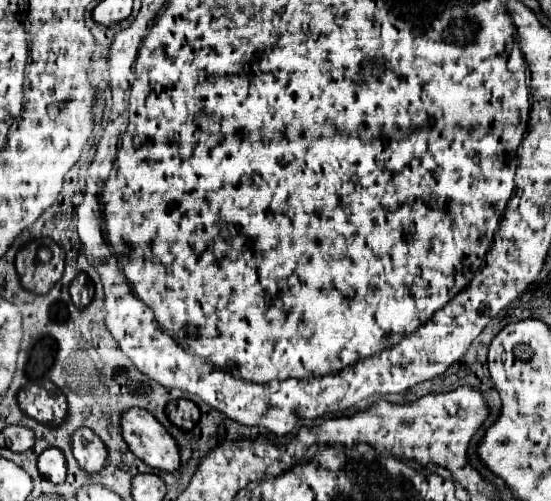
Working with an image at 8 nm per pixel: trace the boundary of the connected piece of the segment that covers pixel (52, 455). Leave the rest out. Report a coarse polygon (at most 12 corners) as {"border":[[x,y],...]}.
{"border":[[57,448],[39,454],[39,472],[53,484],[67,476],[67,460]]}

